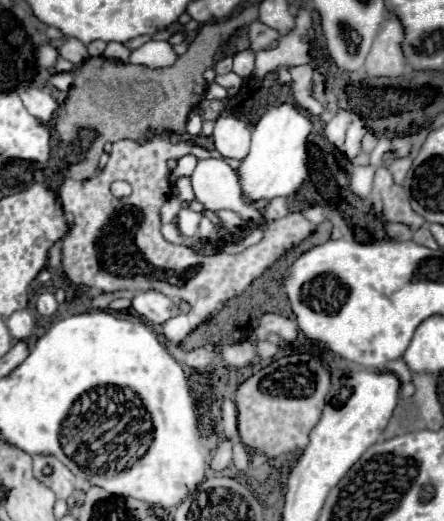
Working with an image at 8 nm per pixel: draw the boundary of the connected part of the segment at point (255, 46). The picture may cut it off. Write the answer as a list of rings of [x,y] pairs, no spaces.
[[[254,21],[254,23],[248,27],[248,35],[250,35],[250,41],[252,41],[252,51],[254,51],[254,53],[260,51],[260,49],[264,49],[264,47],[268,47],[268,45],[272,45],[272,41],[280,37],[278,31],[266,27],[266,25],[260,23],[260,21]]]

